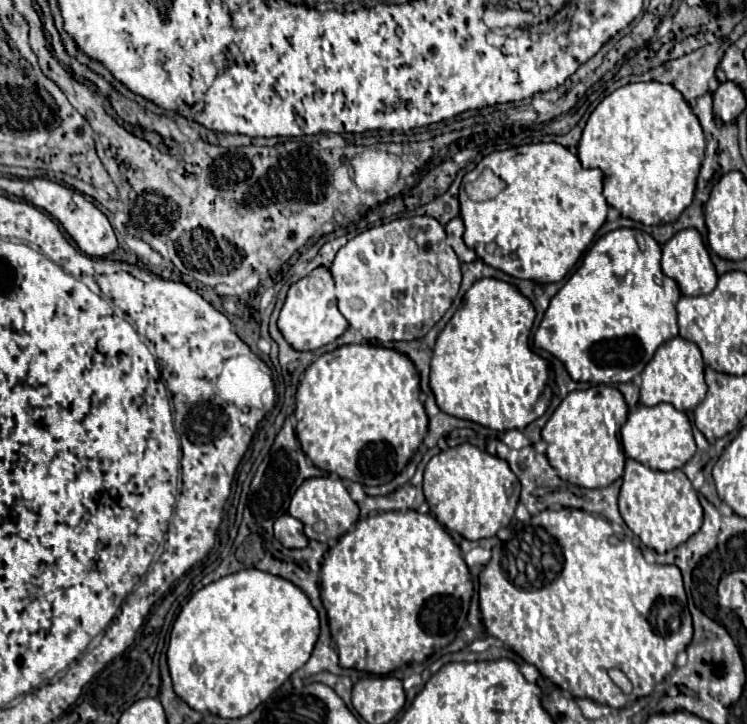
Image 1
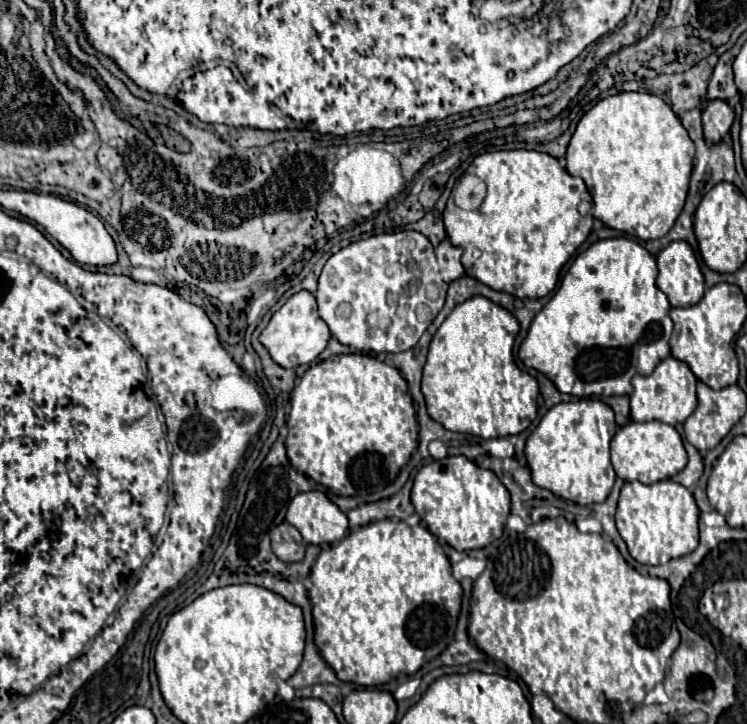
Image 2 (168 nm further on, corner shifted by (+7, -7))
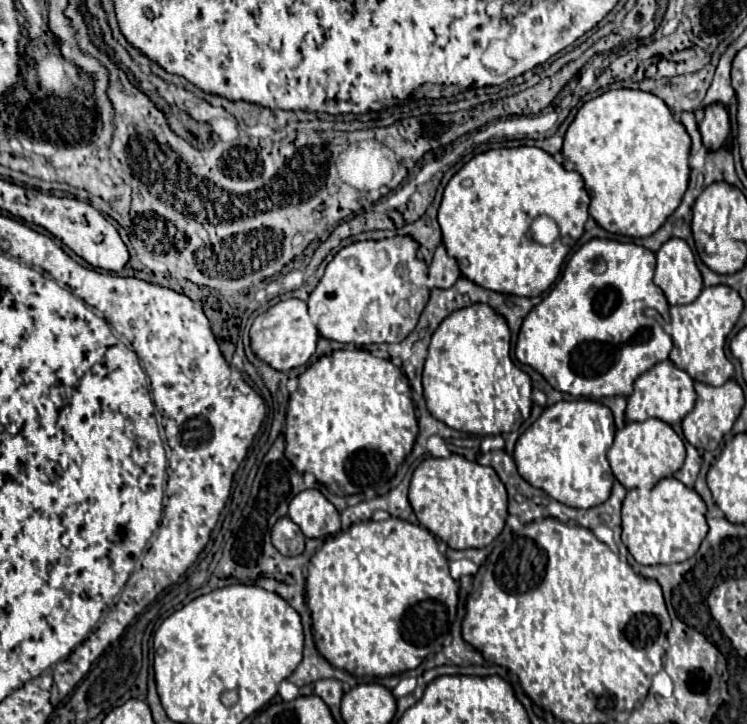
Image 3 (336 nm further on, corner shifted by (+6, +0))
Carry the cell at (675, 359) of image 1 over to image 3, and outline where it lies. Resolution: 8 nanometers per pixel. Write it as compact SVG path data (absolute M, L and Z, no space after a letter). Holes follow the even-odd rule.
M670 359L656 363L650 371L642 373L634 381L634 393L628 397L628 407L626 407L626 417L630 421L646 421L646 419L662 419L668 425L674 425L676 421L682 421L694 407L696 393L694 393L694 381L692 377L678 369Z

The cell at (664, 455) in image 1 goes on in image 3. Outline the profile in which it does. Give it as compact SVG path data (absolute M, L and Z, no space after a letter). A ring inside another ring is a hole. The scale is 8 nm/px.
M646 419L642 423L628 421L624 429L616 433L614 445L608 451L608 461L614 471L614 477L626 489L634 489L638 485L648 489L654 487L660 479L676 473L682 467L684 457L686 457L684 441L676 435L676 431L668 423L660 419Z

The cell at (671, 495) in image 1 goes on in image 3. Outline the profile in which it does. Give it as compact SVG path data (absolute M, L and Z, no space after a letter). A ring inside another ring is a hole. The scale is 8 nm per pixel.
M674 477L660 479L652 489L636 487L622 503L622 541L642 565L680 563L690 559L708 533L706 505L702 497Z

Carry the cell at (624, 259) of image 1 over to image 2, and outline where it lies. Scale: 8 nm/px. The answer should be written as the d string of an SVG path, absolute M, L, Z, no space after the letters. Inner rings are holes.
M607 238L591 244L571 264L555 296L533 318L527 338L519 346L519 360L545 374L559 392L573 396L629 396L635 374L649 376L655 366L669 356L669 338L673 322L669 318L669 300L655 286L655 258L629 238Z

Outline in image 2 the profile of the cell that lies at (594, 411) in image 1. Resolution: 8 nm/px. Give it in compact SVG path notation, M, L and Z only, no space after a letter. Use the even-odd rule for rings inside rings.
M587 398L553 406L525 444L525 458L533 482L581 506L605 502L615 482L615 470L609 460L609 442L615 432L615 414L601 400Z

